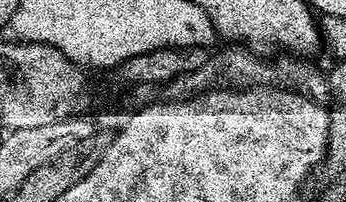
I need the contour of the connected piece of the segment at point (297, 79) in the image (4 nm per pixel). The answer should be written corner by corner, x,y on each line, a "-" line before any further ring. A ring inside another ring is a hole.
225,47
221,54
214,56
210,64
204,65
199,71
191,71
176,77
163,86
163,93
169,99
184,99
194,96
210,87
216,86
217,73
224,84
229,87
277,87
295,93
304,93
314,99
325,99
330,96
329,78
324,72
320,73
313,65
272,65
245,47

